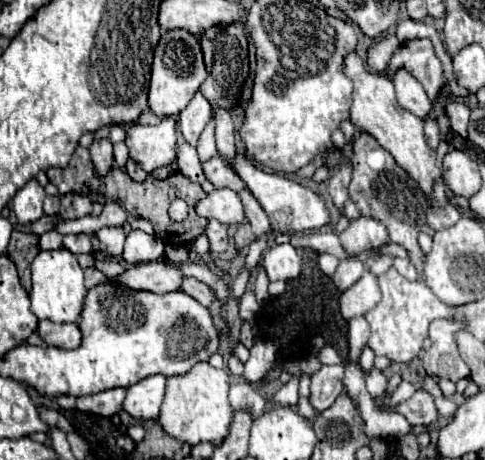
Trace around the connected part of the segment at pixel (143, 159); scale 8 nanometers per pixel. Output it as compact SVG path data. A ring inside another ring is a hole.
M172 117L162 119L156 127L132 125L126 131L126 145L130 159L134 159L146 173L152 173L156 167L168 165L176 153L176 121Z

